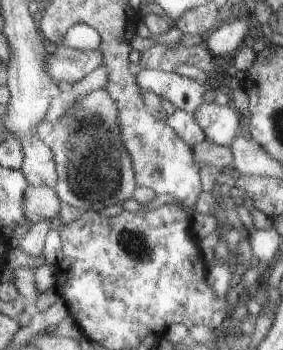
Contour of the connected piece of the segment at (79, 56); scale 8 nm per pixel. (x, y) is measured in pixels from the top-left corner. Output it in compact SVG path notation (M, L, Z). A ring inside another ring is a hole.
M57 44L53 54L47 54L45 68L55 84L73 84L103 65L101 50L77 50Z

